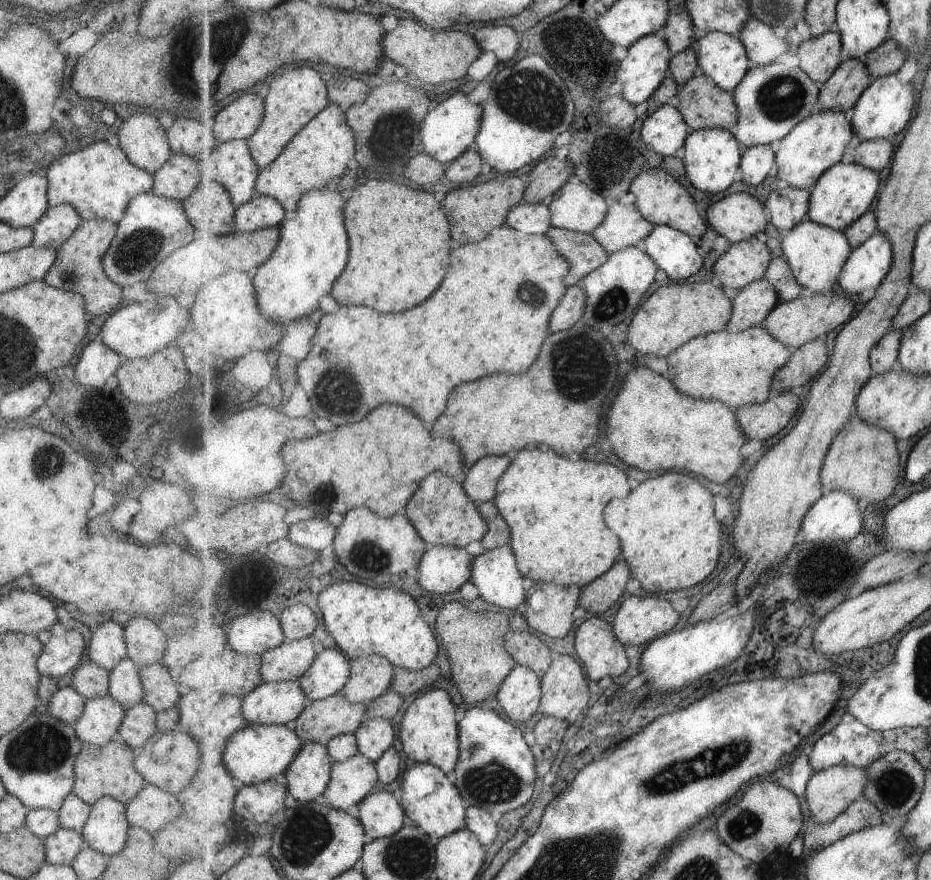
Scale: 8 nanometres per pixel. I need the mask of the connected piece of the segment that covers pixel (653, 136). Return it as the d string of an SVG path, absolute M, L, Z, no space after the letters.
M674 103L647 114L643 124L643 140L663 156L675 156L690 134L689 126Z

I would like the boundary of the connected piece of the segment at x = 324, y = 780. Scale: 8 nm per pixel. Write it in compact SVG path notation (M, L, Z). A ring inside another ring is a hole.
M305 743L287 774L282 777L287 789L298 802L305 804L327 792L331 784L334 761L325 745Z

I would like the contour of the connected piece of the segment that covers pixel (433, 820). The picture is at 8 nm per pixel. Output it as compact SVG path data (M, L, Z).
M415 763L402 774L401 804L414 824L428 836L441 840L466 829L466 809L458 786L441 768L433 764Z

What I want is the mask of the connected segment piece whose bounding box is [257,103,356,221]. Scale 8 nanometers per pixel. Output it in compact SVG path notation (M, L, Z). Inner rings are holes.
M331 103L327 106L298 136L287 144L287 148L283 150L283 155L275 160L268 168L260 170L258 177L257 194L269 197L274 197L275 200L281 202L283 208L287 211L287 217L293 217L295 212L298 212L299 202L303 199L305 192L310 192L315 188L323 188L333 182L334 179L339 179L340 176L347 173L349 162L356 159L356 135L354 129L347 122L345 109L337 104Z

